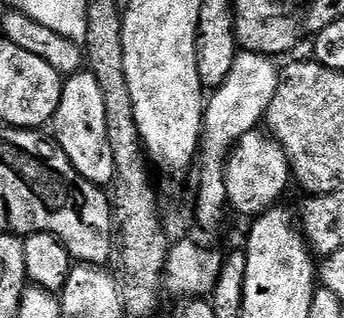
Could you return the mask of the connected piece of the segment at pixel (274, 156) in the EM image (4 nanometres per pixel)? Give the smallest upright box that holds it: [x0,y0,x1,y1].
[225,130,293,218]

